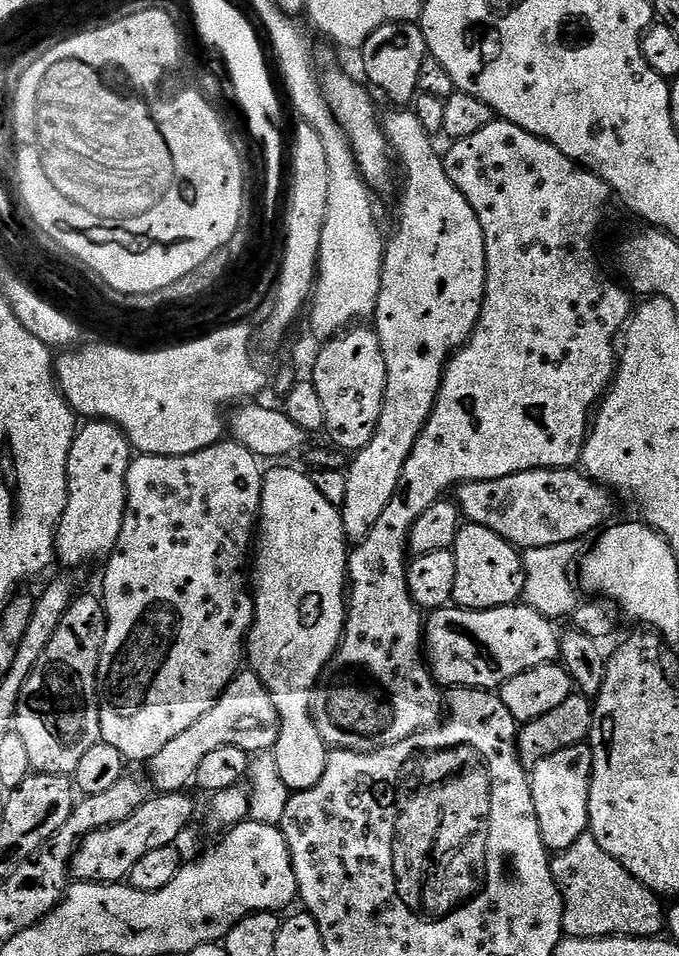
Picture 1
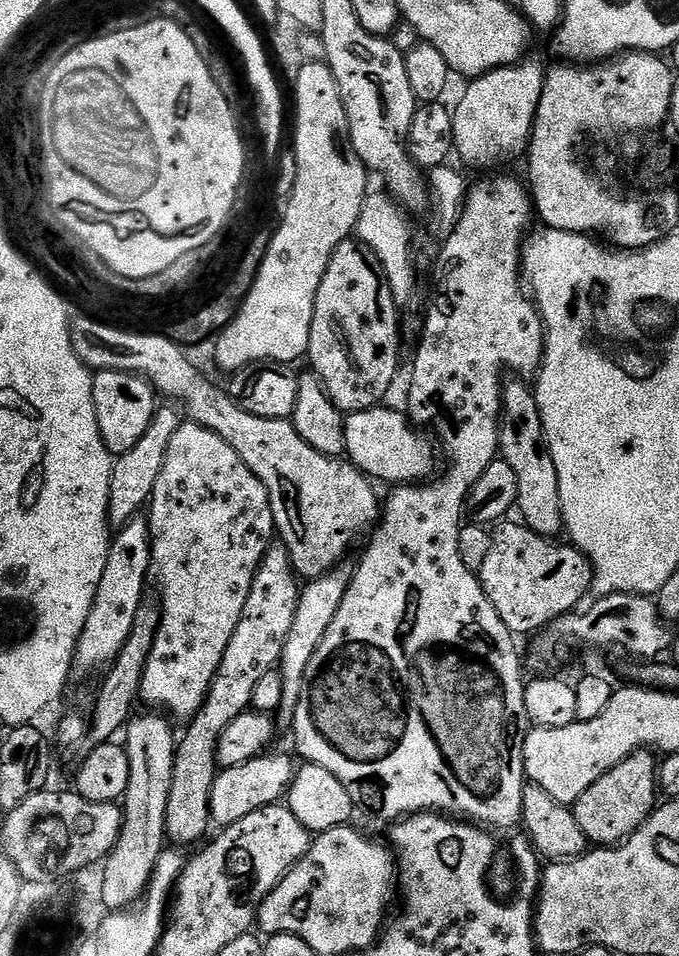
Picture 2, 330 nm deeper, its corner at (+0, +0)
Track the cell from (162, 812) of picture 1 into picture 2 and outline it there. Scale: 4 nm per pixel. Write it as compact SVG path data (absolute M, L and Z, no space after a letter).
M261 754L250 762L242 762L242 766L220 768L212 787L212 823L216 826L227 826L246 818L246 814L254 814L254 810L262 810L271 804L279 804L288 795L292 786L294 767L288 756L272 756Z

